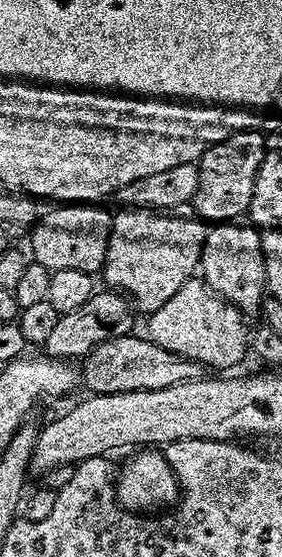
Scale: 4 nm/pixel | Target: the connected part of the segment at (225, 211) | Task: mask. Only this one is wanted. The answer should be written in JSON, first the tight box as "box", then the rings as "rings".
{"box":[191,128,266,223],"rings":[[[251,128],[233,133],[227,140],[209,146],[201,160],[196,162],[199,187],[195,187],[191,209],[200,220],[206,223],[229,223],[240,218],[237,217],[240,213],[241,216],[248,214],[255,179],[265,154],[266,134],[257,132],[256,128]]]}

